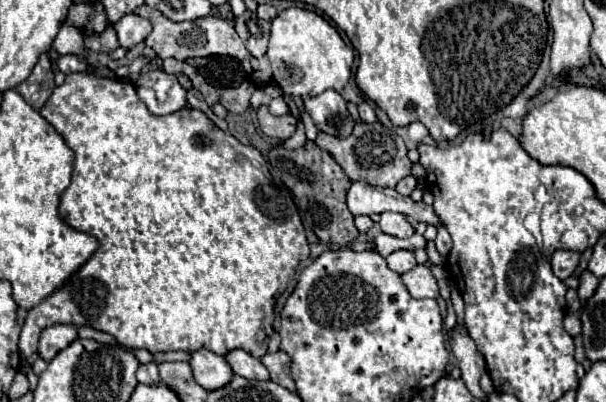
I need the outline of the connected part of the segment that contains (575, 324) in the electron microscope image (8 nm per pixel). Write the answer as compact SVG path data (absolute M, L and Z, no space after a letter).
M567 313L563 319L564 329L575 337L581 333L581 322L578 313Z

